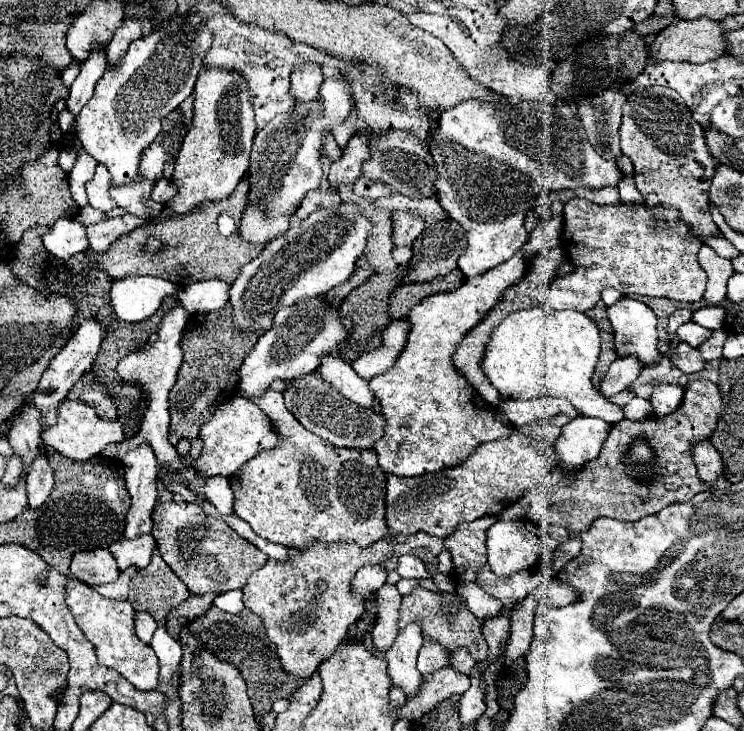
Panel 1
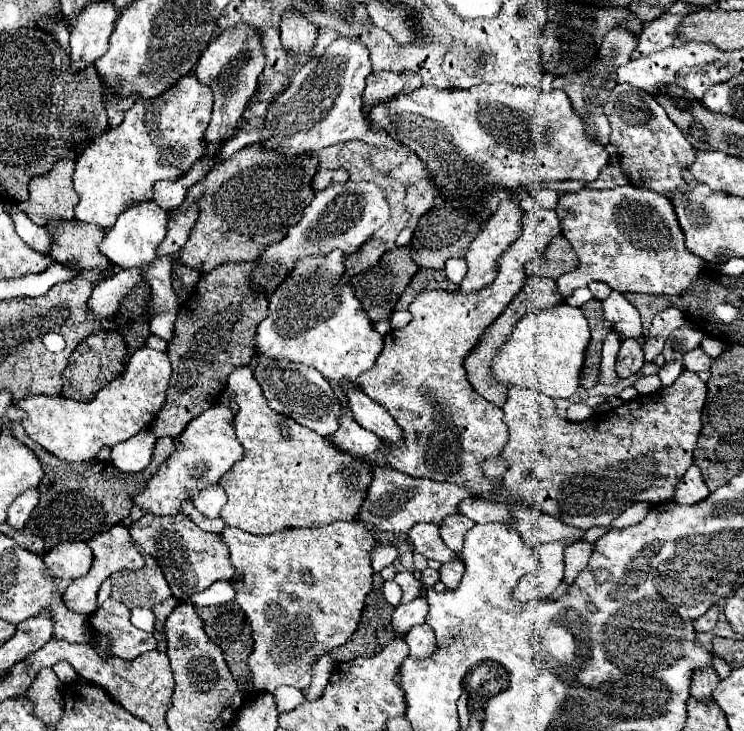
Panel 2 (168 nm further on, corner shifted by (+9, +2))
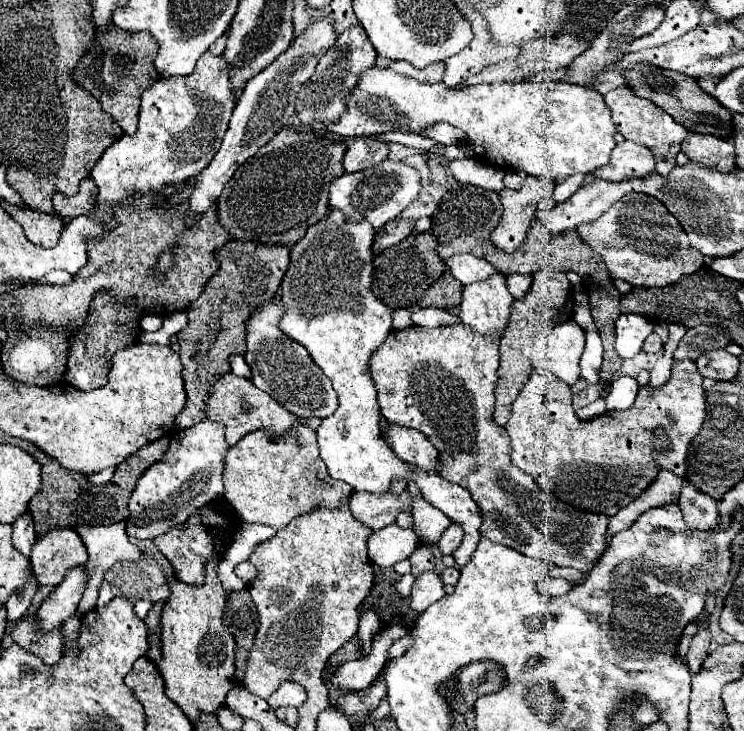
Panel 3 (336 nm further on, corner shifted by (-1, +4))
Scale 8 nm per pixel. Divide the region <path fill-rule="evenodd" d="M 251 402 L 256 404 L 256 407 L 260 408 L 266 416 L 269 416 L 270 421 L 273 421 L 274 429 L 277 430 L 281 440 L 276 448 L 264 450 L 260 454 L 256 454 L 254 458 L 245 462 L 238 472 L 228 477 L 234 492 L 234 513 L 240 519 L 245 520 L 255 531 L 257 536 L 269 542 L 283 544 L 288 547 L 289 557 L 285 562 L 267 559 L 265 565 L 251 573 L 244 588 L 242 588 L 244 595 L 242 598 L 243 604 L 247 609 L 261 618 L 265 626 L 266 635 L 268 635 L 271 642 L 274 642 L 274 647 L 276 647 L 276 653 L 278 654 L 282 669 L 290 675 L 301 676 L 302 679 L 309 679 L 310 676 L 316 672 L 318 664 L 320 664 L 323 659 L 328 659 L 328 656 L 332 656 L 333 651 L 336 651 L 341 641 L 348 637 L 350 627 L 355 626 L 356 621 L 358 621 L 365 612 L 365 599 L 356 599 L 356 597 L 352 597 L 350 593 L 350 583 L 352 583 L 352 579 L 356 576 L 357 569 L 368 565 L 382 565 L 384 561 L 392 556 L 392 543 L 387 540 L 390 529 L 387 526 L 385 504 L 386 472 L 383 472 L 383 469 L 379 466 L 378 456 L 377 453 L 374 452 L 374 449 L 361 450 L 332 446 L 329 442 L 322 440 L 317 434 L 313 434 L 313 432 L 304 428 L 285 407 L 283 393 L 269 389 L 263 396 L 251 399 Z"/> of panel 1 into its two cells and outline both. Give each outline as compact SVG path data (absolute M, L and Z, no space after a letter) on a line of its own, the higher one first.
M273 389L261 397L251 399L251 402L273 421L281 440L276 448L256 454L238 472L228 477L234 492L236 516L245 520L257 536L297 550L311 548L317 541L329 544L355 543L361 548L367 548L378 540L387 539L390 529L387 526L385 504L386 472L379 466L374 449L332 446L304 428L285 407L283 393Z
M383 539L367 548L361 548L355 543L329 544L317 541L305 550L288 547L288 556L285 562L267 559L265 565L252 572L242 588L242 599L245 607L261 618L266 635L274 642L282 669L290 675L309 679L316 672L318 664L332 656L341 641L348 637L350 627L355 626L365 612L365 599L356 599L350 593L350 583L356 576L357 569L368 565L382 565L392 556L392 543Z

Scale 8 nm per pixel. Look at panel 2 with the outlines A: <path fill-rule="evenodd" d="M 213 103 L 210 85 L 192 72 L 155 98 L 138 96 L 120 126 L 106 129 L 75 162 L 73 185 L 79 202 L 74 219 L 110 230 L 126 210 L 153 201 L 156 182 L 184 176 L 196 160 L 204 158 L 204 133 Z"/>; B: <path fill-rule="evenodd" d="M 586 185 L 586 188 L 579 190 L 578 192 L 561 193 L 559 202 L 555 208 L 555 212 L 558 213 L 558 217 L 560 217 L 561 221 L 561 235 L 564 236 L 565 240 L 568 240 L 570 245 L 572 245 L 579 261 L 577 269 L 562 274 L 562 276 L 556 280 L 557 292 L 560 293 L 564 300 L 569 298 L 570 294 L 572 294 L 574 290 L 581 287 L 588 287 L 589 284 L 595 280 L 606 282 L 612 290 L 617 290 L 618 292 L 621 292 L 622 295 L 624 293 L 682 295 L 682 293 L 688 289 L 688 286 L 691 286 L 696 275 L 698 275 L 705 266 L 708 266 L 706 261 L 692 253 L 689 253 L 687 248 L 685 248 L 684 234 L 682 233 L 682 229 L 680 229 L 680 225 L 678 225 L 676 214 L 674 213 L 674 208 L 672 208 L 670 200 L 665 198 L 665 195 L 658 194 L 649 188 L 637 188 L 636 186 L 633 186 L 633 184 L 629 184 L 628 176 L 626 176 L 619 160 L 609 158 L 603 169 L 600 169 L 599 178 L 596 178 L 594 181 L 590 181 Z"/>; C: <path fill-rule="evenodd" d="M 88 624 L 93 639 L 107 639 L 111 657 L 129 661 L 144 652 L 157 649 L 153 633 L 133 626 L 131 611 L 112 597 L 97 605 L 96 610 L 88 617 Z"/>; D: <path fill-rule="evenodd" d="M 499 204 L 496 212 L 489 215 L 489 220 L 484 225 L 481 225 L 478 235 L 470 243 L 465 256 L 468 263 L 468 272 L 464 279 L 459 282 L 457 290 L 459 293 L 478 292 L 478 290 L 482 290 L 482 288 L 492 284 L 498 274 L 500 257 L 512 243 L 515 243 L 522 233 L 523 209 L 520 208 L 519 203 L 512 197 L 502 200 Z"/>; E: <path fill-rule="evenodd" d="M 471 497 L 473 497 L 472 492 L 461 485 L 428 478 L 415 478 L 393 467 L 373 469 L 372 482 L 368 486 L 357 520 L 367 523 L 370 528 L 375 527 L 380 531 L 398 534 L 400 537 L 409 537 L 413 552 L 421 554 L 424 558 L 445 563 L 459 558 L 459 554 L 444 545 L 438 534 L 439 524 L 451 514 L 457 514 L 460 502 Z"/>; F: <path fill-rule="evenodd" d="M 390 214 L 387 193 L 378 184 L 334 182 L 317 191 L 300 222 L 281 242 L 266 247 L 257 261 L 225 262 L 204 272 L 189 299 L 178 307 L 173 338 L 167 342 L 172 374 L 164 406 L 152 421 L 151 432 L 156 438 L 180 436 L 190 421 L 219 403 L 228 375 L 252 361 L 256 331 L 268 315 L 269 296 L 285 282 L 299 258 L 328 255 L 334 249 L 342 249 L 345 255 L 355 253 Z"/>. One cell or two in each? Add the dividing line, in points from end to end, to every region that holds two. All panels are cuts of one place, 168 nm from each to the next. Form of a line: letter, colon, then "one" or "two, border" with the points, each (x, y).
A: one
B: two, border (628, 184), (604, 189), (587, 187)
C: one
D: one
E: two, border (438, 525), (432, 522), (417, 522), (406, 533), (406, 536)
F: two, border (256, 261), (250, 275), (251, 281), (262, 288), (268, 296)

